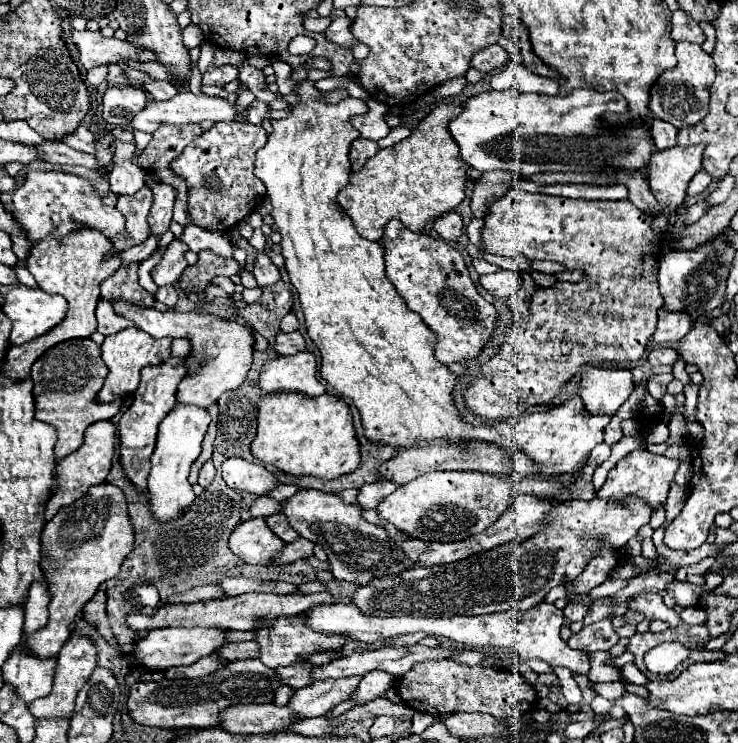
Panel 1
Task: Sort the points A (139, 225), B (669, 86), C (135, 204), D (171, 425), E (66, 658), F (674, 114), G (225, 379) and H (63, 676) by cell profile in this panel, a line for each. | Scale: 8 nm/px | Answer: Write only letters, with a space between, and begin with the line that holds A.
A C
B F
D
E H
G

